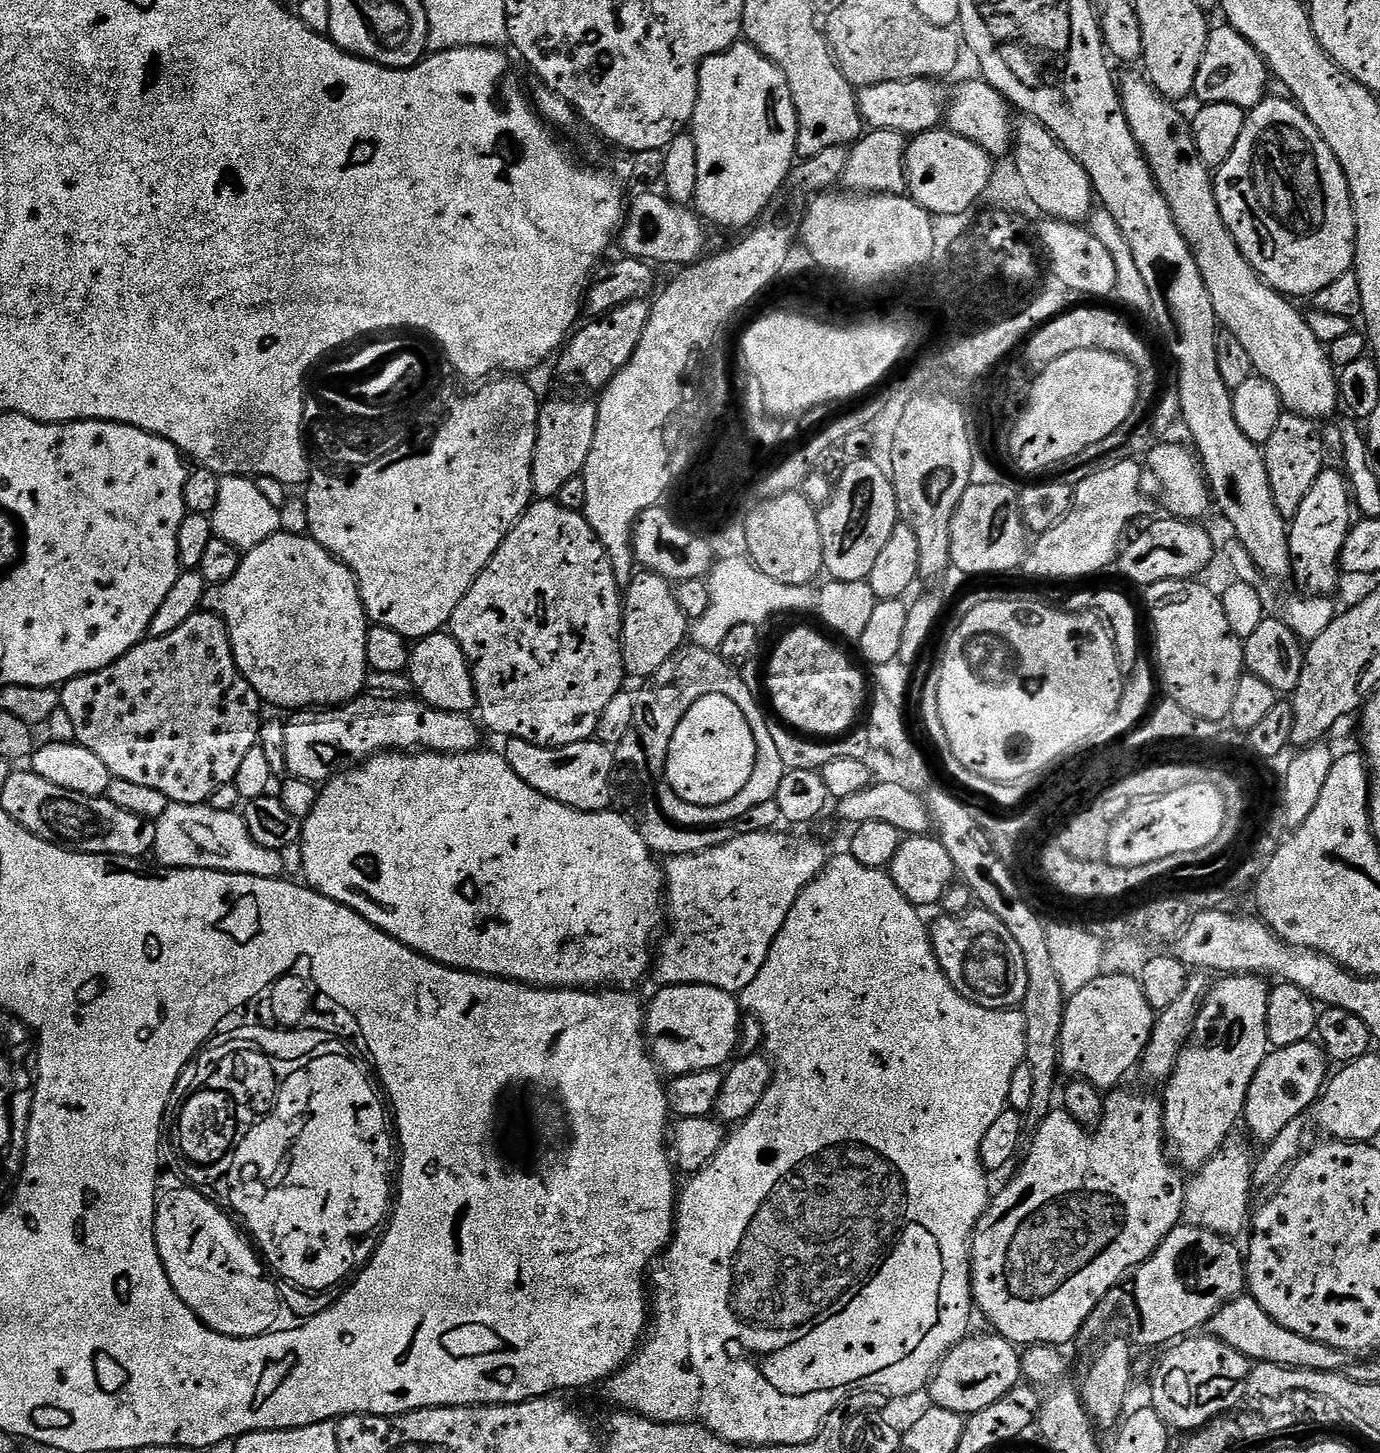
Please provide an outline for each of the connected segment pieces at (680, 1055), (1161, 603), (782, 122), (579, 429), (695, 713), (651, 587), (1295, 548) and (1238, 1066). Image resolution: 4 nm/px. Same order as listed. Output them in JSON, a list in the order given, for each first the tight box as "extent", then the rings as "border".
[{"extent":[644,984,742,1078],"border":[[[673,984],[659,990],[661,992],[653,998],[652,1005],[650,1003],[647,1005],[644,1017],[646,1043],[657,1069],[664,1074],[669,1072],[667,1075],[672,1078],[711,1068],[723,1069],[733,1059],[740,1042],[742,1009],[737,997],[726,990],[701,984]]]},{"extent":[1143,579,1245,722],"border":[[[1195,579],[1167,580],[1149,584],[1143,589],[1148,612],[1152,615],[1152,628],[1156,631],[1155,663],[1163,687],[1164,684],[1168,687],[1167,695],[1176,700],[1178,706],[1182,706],[1197,720],[1223,722],[1231,717],[1234,690],[1238,690],[1238,682],[1245,671],[1244,645],[1230,630],[1230,622],[1226,622],[1226,610],[1222,610],[1219,595],[1215,591],[1212,593],[1206,585],[1196,583],[1200,582]]]},{"extent":[690,42,798,229],"border":[[[737,42],[727,52],[707,56],[700,63],[700,93],[692,115],[690,134],[694,138],[694,146],[698,146],[695,211],[709,225],[717,224],[720,228],[747,229],[755,225],[763,217],[760,215],[769,211],[771,200],[779,194],[780,187],[783,189],[787,185],[788,175],[797,159],[798,118],[786,76],[779,66],[747,42]]]},{"extent":[532,400,596,498],"border":[[[552,400],[545,403],[540,410],[538,426],[536,427],[536,449],[532,459],[532,491],[540,498],[554,498],[558,490],[562,490],[565,482],[570,478],[581,475],[584,463],[592,449],[594,430],[596,429],[595,403],[583,404],[580,400]]]},{"extent":[664,694,755,806],"border":[[[708,694],[694,702],[690,710],[686,710],[684,723],[670,737],[672,744],[668,748],[668,761],[664,764],[666,783],[673,788],[678,797],[696,806],[718,806],[730,796],[730,790],[735,793],[742,790],[754,771],[755,740],[751,733],[750,722],[739,710],[735,702],[722,694]]]},{"extent":[620,571,690,682],"border":[[[637,571],[622,592],[620,653],[625,673],[639,682],[647,681],[685,646],[689,636],[690,622],[686,614],[682,614],[682,606],[678,606],[673,581],[653,572]]]},{"extent":[1288,466,1354,597],"border":[[[1332,466],[1325,467],[1324,471],[1318,474],[1314,486],[1310,486],[1310,494],[1306,494],[1302,506],[1298,506],[1298,514],[1290,521],[1288,529],[1292,559],[1291,579],[1296,580],[1305,597],[1331,597],[1337,591],[1342,575],[1340,571],[1342,546],[1353,523],[1354,505],[1347,479],[1343,471],[1336,469],[1335,472]]]},{"extent":[1163,975,1270,1170],"border":[[[1225,975],[1216,985],[1207,989],[1204,1003],[1196,1014],[1191,1042],[1180,1049],[1180,1057],[1174,1066],[1171,1078],[1163,1085],[1164,1096],[1164,1135],[1166,1148],[1171,1159],[1181,1169],[1199,1170],[1218,1149],[1229,1143],[1236,1124],[1241,1123],[1246,1106],[1246,1094],[1258,1066],[1268,1057],[1270,1048],[1266,1030],[1266,1006],[1268,1005],[1269,985],[1258,976]]]}]

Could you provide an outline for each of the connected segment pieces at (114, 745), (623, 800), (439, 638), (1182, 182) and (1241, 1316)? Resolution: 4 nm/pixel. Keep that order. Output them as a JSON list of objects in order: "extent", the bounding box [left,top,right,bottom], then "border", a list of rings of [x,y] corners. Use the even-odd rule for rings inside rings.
[{"extent":[59,610,261,804],"border":[[[207,610],[195,612],[171,634],[141,640],[125,656],[118,658],[110,666],[66,681],[59,689],[59,693],[60,707],[66,710],[66,714],[70,714],[70,722],[74,726],[75,743],[90,750],[90,754],[98,754],[98,759],[106,765],[106,770],[110,770],[115,779],[134,782],[138,786],[150,786],[150,790],[159,790],[161,794],[166,794],[168,801],[173,804],[208,804],[218,786],[226,786],[235,781],[238,766],[242,766],[246,754],[250,754],[250,750],[257,747],[259,741],[256,739],[260,736],[261,698],[238,670],[227,626],[216,613]]]},{"extent":[612,730,734,858],"border":[[[633,730],[630,734],[626,734],[626,738],[622,738],[622,742],[618,742],[612,748],[612,804],[615,811],[625,816],[634,826],[634,830],[638,830],[638,834],[642,834],[642,842],[646,842],[646,846],[660,858],[671,858],[673,856],[685,856],[686,854],[698,854],[710,850],[714,846],[722,846],[726,841],[732,839],[734,832],[731,827],[714,827],[711,830],[707,828],[682,828],[664,816],[659,808],[657,800],[657,785],[652,782],[652,768],[648,765],[648,752],[644,749],[645,741],[639,732]]]},{"extent":[406,631,477,716],"border":[[[447,631],[423,636],[411,645],[406,675],[412,682],[415,695],[431,708],[463,716],[477,711],[476,687],[468,659],[466,654],[462,654],[462,646],[458,646],[458,642]]]},{"extent":[1118,75,1341,422],"border":[[[1143,75],[1140,76],[1128,76],[1123,81],[1122,79],[1118,84],[1118,91],[1120,94],[1120,101],[1124,107],[1124,113],[1126,118],[1130,122],[1130,130],[1134,134],[1134,138],[1138,142],[1138,146],[1144,151],[1144,157],[1148,160],[1148,165],[1150,170],[1154,174],[1156,179],[1156,185],[1162,190],[1162,194],[1166,198],[1166,202],[1170,206],[1170,210],[1174,214],[1174,222],[1178,222],[1178,230],[1182,234],[1182,238],[1186,238],[1189,248],[1192,249],[1192,253],[1196,255],[1196,261],[1198,262],[1198,270],[1202,274],[1202,278],[1206,282],[1208,287],[1208,293],[1210,294],[1210,302],[1214,302],[1214,314],[1216,315],[1217,321],[1226,329],[1230,334],[1234,334],[1234,338],[1238,338],[1238,342],[1242,342],[1242,347],[1250,354],[1250,362],[1252,363],[1252,371],[1257,376],[1266,378],[1270,382],[1270,386],[1274,386],[1274,390],[1278,390],[1280,395],[1280,403],[1285,409],[1299,416],[1305,416],[1308,420],[1315,420],[1317,422],[1323,422],[1327,416],[1332,416],[1336,412],[1336,404],[1341,403],[1340,398],[1340,386],[1338,383],[1338,372],[1337,369],[1332,367],[1331,360],[1328,359],[1328,349],[1325,345],[1318,342],[1318,338],[1314,338],[1314,333],[1310,330],[1308,321],[1306,319],[1305,313],[1299,312],[1295,308],[1293,301],[1287,296],[1281,296],[1279,292],[1274,291],[1261,278],[1261,276],[1255,272],[1250,266],[1250,262],[1246,262],[1246,258],[1242,254],[1242,250],[1238,250],[1238,246],[1234,242],[1234,238],[1230,234],[1230,230],[1226,226],[1226,222],[1222,222],[1222,214],[1218,210],[1218,202],[1216,201],[1216,186],[1214,183],[1213,173],[1210,171],[1207,164],[1202,162],[1202,158],[1198,154],[1196,149],[1196,143],[1192,137],[1192,125],[1184,116],[1179,112],[1177,105],[1171,100],[1165,100],[1151,84],[1148,83],[1147,79]]]},{"extent":[1206,1294,1350,1372],"border":[[[1251,1294],[1238,1295],[1230,1303],[1222,1305],[1218,1314],[1208,1320],[1206,1332],[1207,1335],[1226,1342],[1226,1346],[1238,1350],[1238,1354],[1250,1362],[1319,1372],[1344,1372],[1350,1363],[1349,1353],[1322,1342],[1314,1342],[1314,1338],[1302,1338],[1302,1334],[1294,1334],[1294,1330],[1286,1330],[1286,1326],[1278,1326],[1278,1322],[1274,1322],[1274,1318],[1270,1318],[1270,1314],[1258,1306]]]}]

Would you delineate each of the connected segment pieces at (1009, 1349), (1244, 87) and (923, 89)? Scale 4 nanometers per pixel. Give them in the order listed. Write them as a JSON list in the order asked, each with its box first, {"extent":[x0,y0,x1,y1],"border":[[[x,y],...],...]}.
[{"extent":[926,1334,1022,1418],"border":[[[995,1334],[969,1335],[954,1345],[945,1356],[926,1389],[931,1403],[942,1410],[956,1412],[965,1418],[973,1416],[986,1406],[994,1406],[1008,1392],[1012,1392],[1022,1380],[1021,1353],[1017,1345]]]},{"extent":[1194,26,1270,110],"border":[[[1227,26],[1221,28],[1213,27],[1208,34],[1206,42],[1206,54],[1202,54],[1202,66],[1198,66],[1198,78],[1194,78],[1194,96],[1200,99],[1201,105],[1206,104],[1233,104],[1245,110],[1251,110],[1265,99],[1268,88],[1268,80],[1270,81],[1270,73],[1268,65],[1258,54],[1258,50],[1254,50],[1254,46],[1250,46],[1250,42],[1246,38],[1242,38],[1242,34],[1238,34],[1238,30]]]},{"extent":[856,79,949,134],"border":[[[939,79],[930,80],[899,80],[898,82],[878,82],[874,86],[866,86],[859,89],[856,93],[858,110],[863,118],[865,125],[869,129],[877,128],[878,130],[894,130],[905,134],[915,134],[917,132],[930,132],[937,127],[936,124],[945,119],[946,105],[949,93],[944,92],[944,88]]]}]

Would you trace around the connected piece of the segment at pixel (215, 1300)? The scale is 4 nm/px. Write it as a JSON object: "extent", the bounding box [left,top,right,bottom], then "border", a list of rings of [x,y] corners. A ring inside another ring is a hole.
{"extent":[156,1186,281,1340],"border":[[[185,1186],[169,1196],[159,1197],[156,1245],[178,1298],[190,1306],[195,1316],[218,1334],[249,1340],[256,1328],[263,1336],[266,1330],[274,1328],[281,1299],[276,1294],[275,1283],[264,1277],[265,1265],[258,1259],[253,1245],[240,1237],[241,1229],[236,1229],[230,1221],[229,1214],[216,1207],[203,1192]]]}

